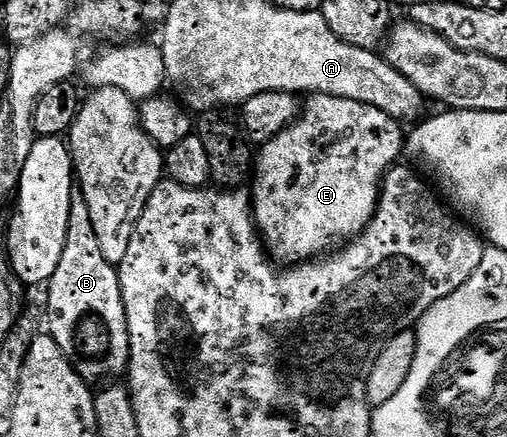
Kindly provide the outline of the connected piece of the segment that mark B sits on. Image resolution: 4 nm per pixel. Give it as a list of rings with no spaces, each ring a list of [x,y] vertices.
[[[76,188],[71,194],[71,211],[69,212],[69,232],[65,240],[65,252],[61,256],[61,264],[57,264],[57,272],[51,278],[49,283],[51,291],[47,294],[47,318],[45,314],[45,322],[51,325],[49,337],[56,342],[61,348],[61,352],[65,352],[65,356],[69,360],[71,367],[76,370],[88,384],[96,384],[102,378],[111,378],[107,380],[115,380],[118,374],[126,375],[131,365],[131,327],[129,325],[129,312],[123,303],[123,289],[119,283],[119,272],[116,267],[109,264],[109,260],[105,260],[105,256],[101,256],[101,244],[97,244],[97,232],[93,232],[93,220],[89,220],[89,204],[85,204],[85,196],[82,190]]]

